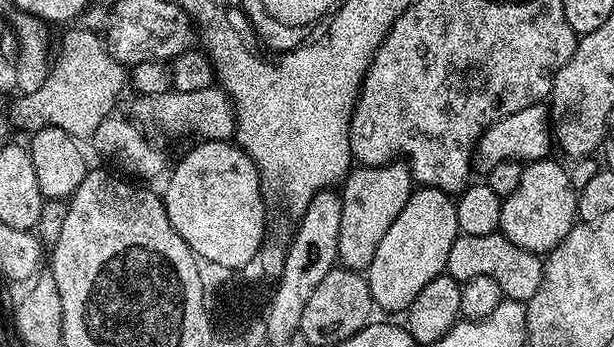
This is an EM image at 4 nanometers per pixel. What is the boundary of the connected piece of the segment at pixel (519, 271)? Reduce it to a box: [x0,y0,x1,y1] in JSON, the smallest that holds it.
[446,233,544,304]

